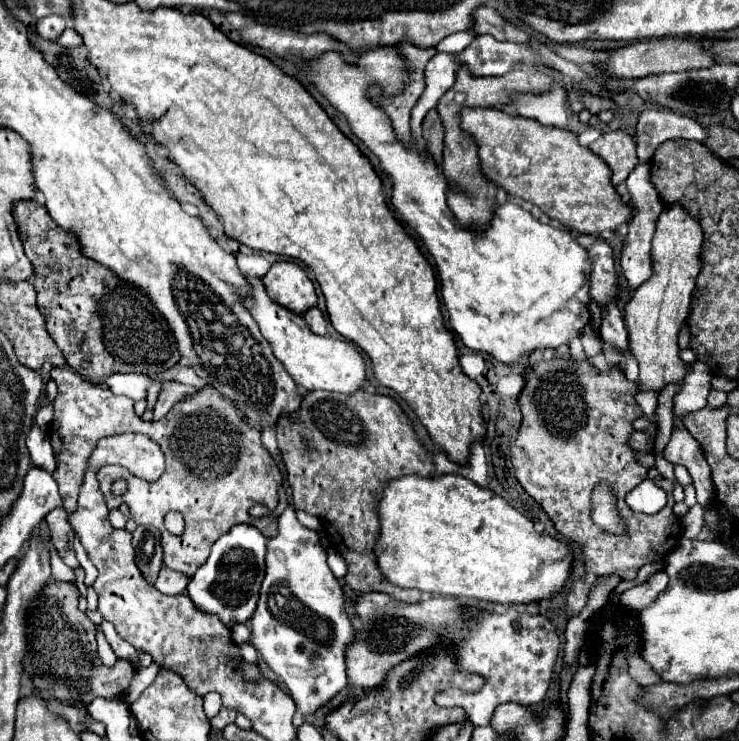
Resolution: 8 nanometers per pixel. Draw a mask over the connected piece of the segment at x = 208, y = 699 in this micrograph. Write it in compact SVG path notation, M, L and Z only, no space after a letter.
M208 693L208 695L204 697L204 711L206 711L206 715L212 719L214 715L218 715L220 709L222 709L220 695L218 695L218 693Z

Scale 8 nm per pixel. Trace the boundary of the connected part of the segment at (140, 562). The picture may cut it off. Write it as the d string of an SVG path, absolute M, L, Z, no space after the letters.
M148 525L136 527L136 531L132 533L132 545L136 551L136 565L140 567L146 581L154 583L162 567L162 545L158 529Z

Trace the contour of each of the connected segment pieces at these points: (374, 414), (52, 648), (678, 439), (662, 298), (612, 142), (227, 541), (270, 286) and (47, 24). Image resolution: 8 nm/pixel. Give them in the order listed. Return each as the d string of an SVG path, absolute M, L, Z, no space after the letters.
M312 391L304 397L300 409L292 417L282 417L278 427L278 447L282 451L282 459L288 469L288 481L292 487L292 501L296 509L302 509L310 515L316 515L330 539L330 547L340 553L348 565L344 575L346 585L356 593L390 593L394 599L404 603L418 603L422 599L422 591L416 589L402 589L386 581L380 573L376 563L374 545L380 537L380 519L378 519L378 503L384 491L384 485L390 479L402 475L420 475L420 477L434 477L434 461L432 455L422 447L412 427L412 421L402 411L402 407L386 395L370 395L366 391L356 391L354 395L344 393L324 393Z
M50 581L44 585L42 595L28 609L26 639L28 649L22 657L22 669L36 689L50 689L56 701L86 705L86 701L94 701L96 697L118 699L128 689L136 671L126 659L118 659L112 667L100 661L96 653L96 627L78 609L78 589L70 583Z
M682 427L674 429L668 445L662 451L662 457L670 463L680 463L690 471L690 477L694 481L696 493L698 493L698 503L708 507L712 503L712 477L710 477L710 467L706 459L702 457L702 449L698 441Z
M670 205L664 209L664 213L660 213L652 239L652 277L632 293L624 311L624 321L630 333L630 353L640 365L636 383L640 391L660 393L666 385L682 381L692 367L678 357L678 333L690 313L696 275L702 267L702 239L698 221L694 221L694 217L690 217L678 205Z
M612 131L602 135L590 145L590 151L602 157L602 161L610 167L614 187L618 187L630 175L634 165L638 165L634 139L626 131Z
M234 525L214 545L208 561L194 573L188 583L188 595L198 609L214 613L232 627L234 623L246 623L256 609L260 597L260 585L264 579L266 537L250 525Z
M274 263L262 283L270 299L292 313L302 315L306 309L316 307L314 283L296 263Z
M62 15L42 17L42 19L38 19L38 25L36 25L38 35L44 39L50 39L50 41L56 41L64 29L66 29L66 17L62 17Z

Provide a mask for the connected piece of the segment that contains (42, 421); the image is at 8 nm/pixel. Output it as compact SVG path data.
M52 405L40 407L38 413L34 415L34 421L36 421L36 425L40 425L40 427L46 431L48 425L50 425L50 421L52 421Z

